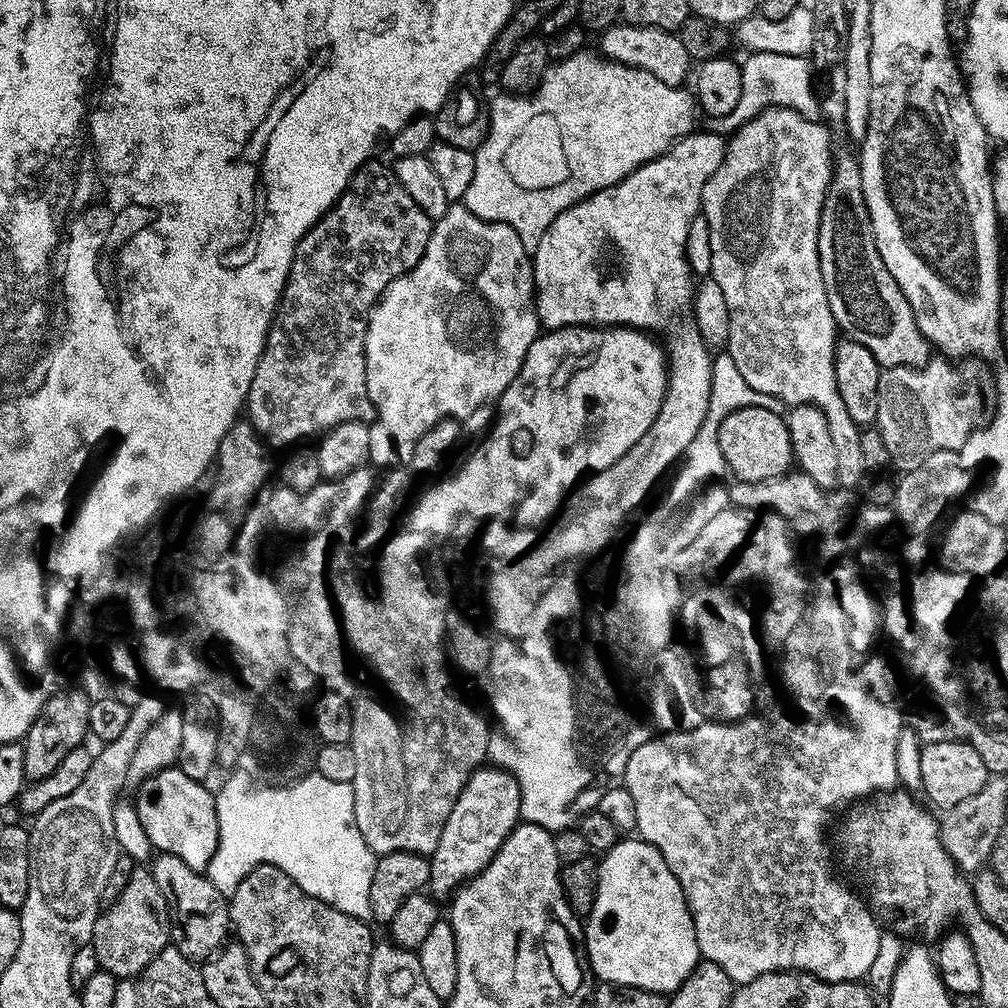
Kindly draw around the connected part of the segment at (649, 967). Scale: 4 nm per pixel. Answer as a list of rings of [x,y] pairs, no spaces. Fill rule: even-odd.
[[[620,838],[611,849],[603,853],[604,861],[599,861],[600,877],[596,880],[596,897],[591,912],[586,916],[586,964],[591,975],[605,984],[625,984],[671,994],[680,989],[682,982],[686,982],[686,978],[702,959],[692,911],[688,909],[688,900],[678,878],[670,866],[666,866],[666,858],[662,858],[660,851],[645,840],[628,839],[632,838]]]

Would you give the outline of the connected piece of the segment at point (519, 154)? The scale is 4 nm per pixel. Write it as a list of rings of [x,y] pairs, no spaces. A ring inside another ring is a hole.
[[[585,50],[574,54],[570,58],[553,63],[545,70],[538,87],[531,94],[503,94],[496,101],[491,101],[490,111],[488,114],[488,133],[486,138],[475,149],[476,165],[474,166],[474,182],[470,182],[470,190],[466,190],[462,204],[472,211],[478,218],[483,220],[493,220],[499,224],[509,224],[522,238],[522,246],[529,250],[535,250],[542,234],[570,206],[574,206],[579,200],[584,200],[587,196],[594,195],[598,190],[606,186],[614,186],[622,178],[629,176],[635,168],[658,158],[663,152],[667,152],[677,140],[693,131],[692,124],[698,117],[698,108],[694,103],[694,96],[691,91],[687,92],[687,87],[666,86],[654,74],[650,74],[642,68],[631,68],[625,64],[617,64],[614,60],[609,60],[603,55],[594,53],[591,50]]]

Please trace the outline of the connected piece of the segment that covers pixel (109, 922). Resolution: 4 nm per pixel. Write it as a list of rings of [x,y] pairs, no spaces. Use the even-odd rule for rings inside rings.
[[[133,867],[130,882],[126,882],[122,894],[100,914],[99,924],[92,932],[90,947],[94,954],[98,954],[101,969],[117,978],[136,978],[148,969],[150,962],[162,954],[164,948],[173,943],[172,930],[174,916],[170,911],[170,900],[158,887],[151,889],[152,896],[156,899],[156,908],[148,897],[150,884],[143,867]]]

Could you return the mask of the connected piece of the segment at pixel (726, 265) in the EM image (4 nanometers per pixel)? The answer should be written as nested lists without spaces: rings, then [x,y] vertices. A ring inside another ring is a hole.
[[[769,106],[754,118],[750,118],[744,124],[740,125],[738,130],[733,131],[727,137],[722,166],[718,166],[718,170],[714,170],[710,174],[710,178],[700,195],[700,207],[702,214],[709,223],[710,277],[716,280],[719,287],[721,287],[729,311],[730,332],[726,345],[726,354],[730,358],[734,358],[734,366],[738,366],[738,374],[742,374],[742,378],[746,378],[749,386],[756,392],[760,392],[764,397],[772,399],[773,396],[774,399],[788,404],[787,406],[812,404],[815,408],[821,408],[828,422],[828,429],[830,430],[832,441],[838,454],[838,462],[840,463],[839,479],[842,481],[843,487],[855,489],[857,487],[856,483],[863,478],[864,472],[866,473],[864,455],[862,454],[862,442],[860,441],[862,428],[861,425],[854,422],[854,418],[850,418],[850,414],[846,414],[846,405],[843,404],[842,398],[838,394],[838,386],[834,378],[838,329],[834,314],[830,310],[830,302],[826,298],[826,286],[822,282],[818,248],[820,215],[824,209],[824,199],[828,193],[828,187],[832,181],[834,171],[832,136],[818,121],[812,119],[816,118],[803,112],[796,112],[793,108]]]

